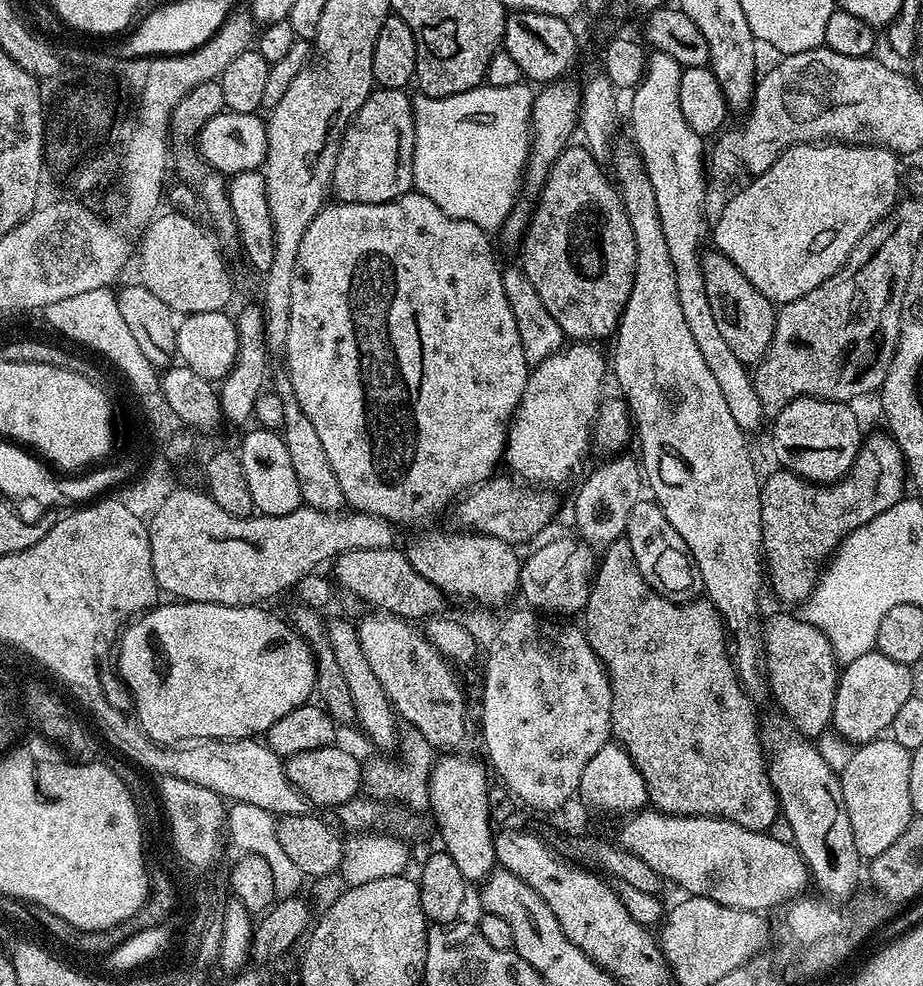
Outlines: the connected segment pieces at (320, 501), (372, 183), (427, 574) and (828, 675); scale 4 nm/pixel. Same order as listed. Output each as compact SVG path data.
M280 374L274 385L274 391L282 400L284 426L282 435L286 442L286 450L290 453L290 462L294 462L294 474L298 474L300 499L309 508L320 512L339 513L345 507L346 501L338 486L338 478L334 478L334 466L330 466L330 458L326 458L326 450L322 450L322 442L314 431L314 422L306 418L302 406L298 406L294 386L287 374Z
M377 87L362 102L338 145L331 187L337 201L381 204L413 191L414 114L408 94L403 88Z
M464 534L468 536L440 536L433 542L432 548L416 548L410 552L410 559L414 570L422 574L422 578L429 580L432 585L445 597L461 596L464 600L477 600L488 608L496 608L504 604L512 595L517 595L520 586L521 557L516 557L517 549L513 545L500 541L496 537L479 534Z
M776 616L772 621L767 621L766 675L770 681L771 692L776 694L781 706L784 707L783 715L795 725L798 731L809 738L816 738L831 725L838 679L838 661L836 651L828 641L827 633L822 629L816 628L803 619L795 620L792 616Z

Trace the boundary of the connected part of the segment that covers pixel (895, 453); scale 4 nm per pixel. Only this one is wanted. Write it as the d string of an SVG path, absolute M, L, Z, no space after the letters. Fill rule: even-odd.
M891 435L867 437L861 447L851 473L843 480L823 488L810 484L791 472L777 470L769 480L765 479L760 485L760 509L762 510L762 560L766 565L766 576L772 579L772 592L784 604L803 605L816 588L820 579L821 569L826 561L840 547L840 543L858 526L866 526L878 514L890 510L900 500L905 499L904 480L906 481L906 465L904 454L897 446Z

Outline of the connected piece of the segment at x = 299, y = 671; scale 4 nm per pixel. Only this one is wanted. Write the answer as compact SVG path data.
M193 600L168 603L172 604L145 611L137 624L130 625L116 652L120 680L132 691L135 723L153 744L180 746L191 736L196 742L256 738L296 707L309 703L316 692L316 659L287 619L279 620L260 606L235 608Z

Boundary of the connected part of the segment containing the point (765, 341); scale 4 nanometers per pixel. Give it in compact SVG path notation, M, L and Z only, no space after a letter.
M712 254L702 265L706 294L710 294L710 306L714 309L714 318L722 338L726 338L730 350L734 350L734 358L738 358L745 366L758 365L767 355L774 338L777 309L771 300L754 290L747 278L723 256Z

